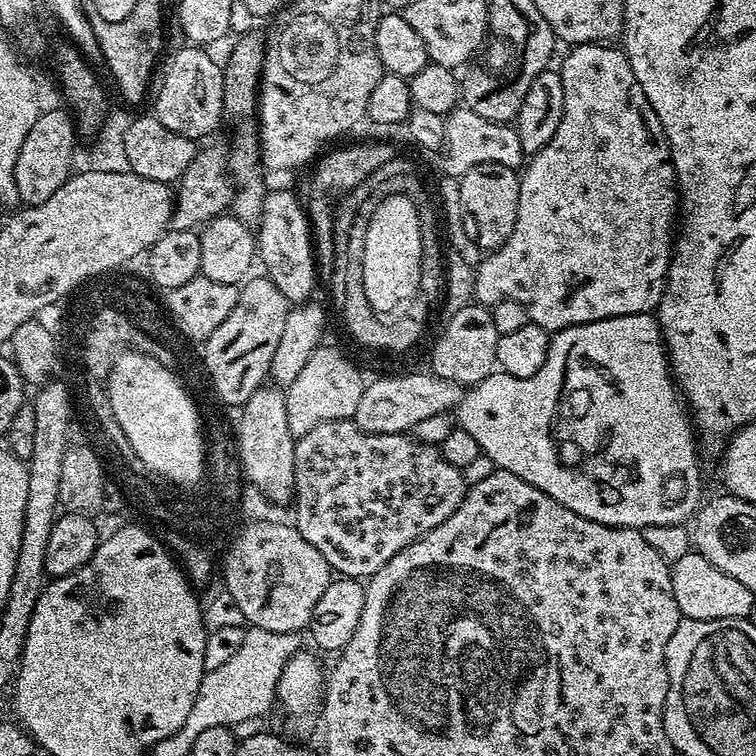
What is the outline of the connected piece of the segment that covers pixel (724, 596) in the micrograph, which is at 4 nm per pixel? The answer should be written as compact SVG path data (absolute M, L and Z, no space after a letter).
M689 550L671 565L674 602L678 602L681 617L689 620L742 620L752 613L754 593L746 590L742 582L722 574L701 552Z

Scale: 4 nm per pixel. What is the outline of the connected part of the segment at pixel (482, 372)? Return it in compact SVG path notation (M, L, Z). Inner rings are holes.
M470 302L458 310L458 314L447 317L444 329L432 348L431 375L449 380L461 386L482 382L496 368L498 330L494 330L491 311L485 305Z

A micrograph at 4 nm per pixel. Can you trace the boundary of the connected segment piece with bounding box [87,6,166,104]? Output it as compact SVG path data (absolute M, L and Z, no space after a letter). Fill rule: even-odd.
M165 7L158 9L158 16L134 16L133 10L122 22L106 22L97 11L89 9L88 20L99 40L105 69L108 68L116 82L119 94L130 104L140 103L150 90L150 76L157 67L156 60L162 48L162 26L166 16ZM150 82L150 84L149 84ZM149 84L149 88L148 88Z

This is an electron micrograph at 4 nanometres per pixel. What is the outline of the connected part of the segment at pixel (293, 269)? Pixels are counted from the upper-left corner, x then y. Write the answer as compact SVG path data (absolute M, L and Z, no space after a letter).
M269 191L264 198L260 222L254 232L258 264L263 275L290 302L304 302L316 288L318 273L316 258L312 251L312 229L309 227L308 214L300 203L299 195L292 192Z

